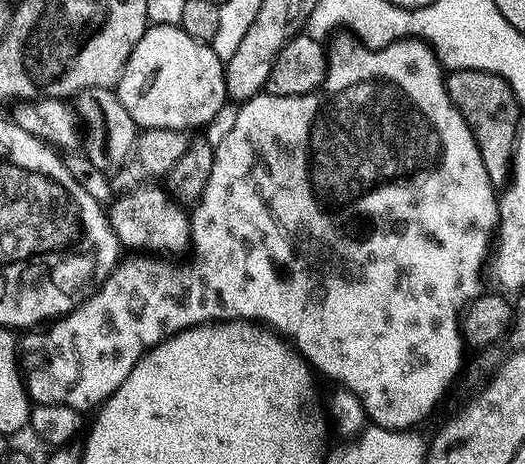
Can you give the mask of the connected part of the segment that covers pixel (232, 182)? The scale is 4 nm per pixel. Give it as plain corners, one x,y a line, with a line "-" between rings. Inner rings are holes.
351,35
340,36
344,37
333,36
332,46
327,46
328,70
319,89
289,97
261,91
237,108
240,110
232,126
225,131
220,142
215,142
209,182
199,201
190,209
192,243
190,256
184,259
189,261
175,265
172,262
175,260
160,255
125,256
117,261
110,276
92,290
81,305
63,317
55,318
43,331
19,338
18,364
29,401
36,405
65,405
77,411
95,410
112,397
122,383
126,383
126,375
134,371
145,353
167,337
173,337
193,325
250,321
275,329
321,378
329,377
337,381
336,385
341,390
352,392
361,401
371,424
381,425
383,429
408,431
431,415
432,408
443,399
444,392
451,387
452,380
464,365
466,346
464,334
460,332
460,319
468,302
481,292
480,272
483,269
485,272
496,226
500,224
498,193
492,190
489,166
482,163
480,149
466,119
462,119
446,91
445,70
436,52
426,42
405,37
403,41
395,41
381,49
371,49

